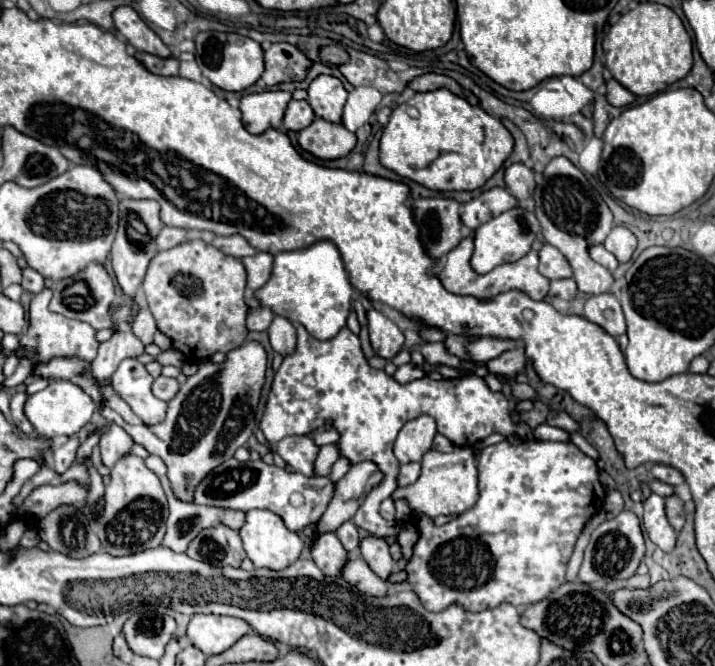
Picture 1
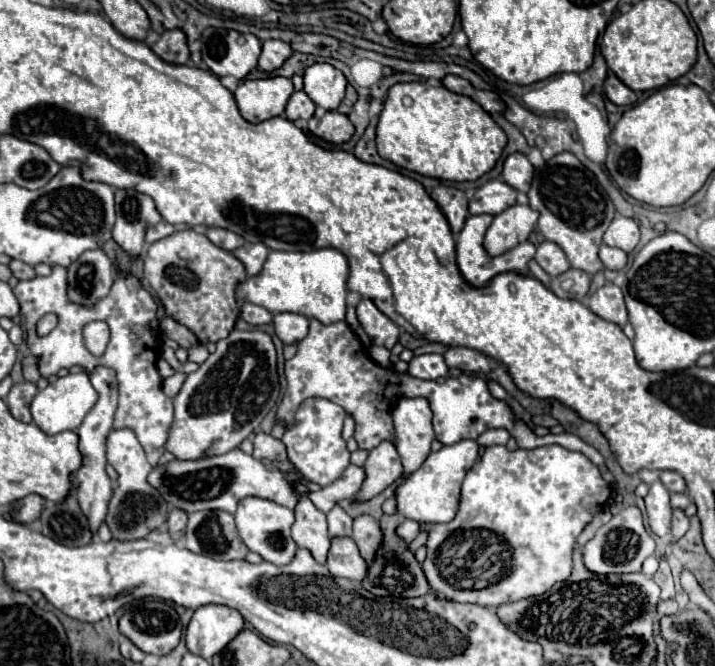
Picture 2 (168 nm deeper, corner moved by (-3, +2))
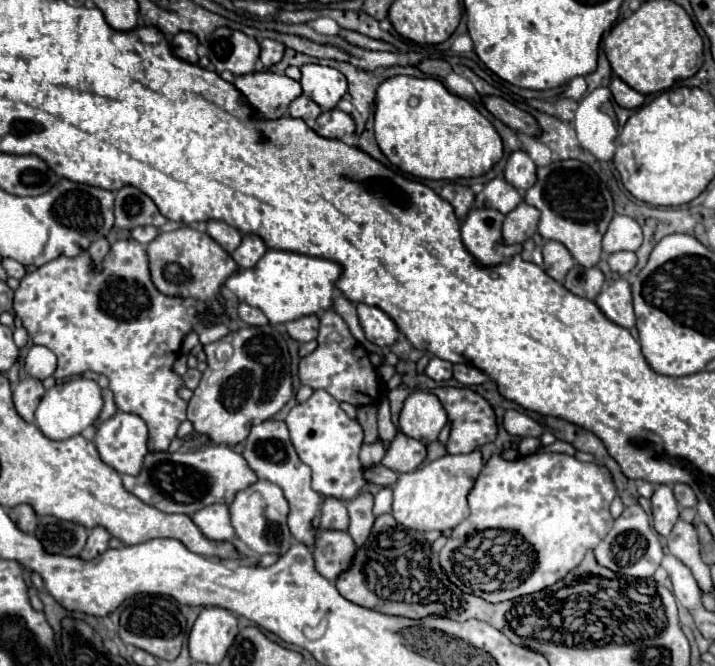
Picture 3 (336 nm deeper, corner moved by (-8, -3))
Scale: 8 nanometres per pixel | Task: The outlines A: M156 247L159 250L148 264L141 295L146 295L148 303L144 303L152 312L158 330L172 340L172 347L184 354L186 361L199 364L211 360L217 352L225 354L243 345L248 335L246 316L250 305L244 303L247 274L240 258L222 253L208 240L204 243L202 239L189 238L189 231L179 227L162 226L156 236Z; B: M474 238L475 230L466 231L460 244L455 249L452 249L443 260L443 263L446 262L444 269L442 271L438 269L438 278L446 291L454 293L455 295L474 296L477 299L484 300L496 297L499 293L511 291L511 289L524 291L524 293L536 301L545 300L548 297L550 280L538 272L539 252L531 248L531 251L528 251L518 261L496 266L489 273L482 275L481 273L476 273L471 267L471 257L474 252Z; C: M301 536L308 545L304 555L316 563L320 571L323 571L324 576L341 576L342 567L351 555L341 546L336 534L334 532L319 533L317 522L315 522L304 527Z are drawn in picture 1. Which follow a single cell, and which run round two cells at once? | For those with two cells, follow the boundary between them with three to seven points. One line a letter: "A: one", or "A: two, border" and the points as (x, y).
A: two, border (189, 238), (174, 246), (159, 250)
B: one
C: one

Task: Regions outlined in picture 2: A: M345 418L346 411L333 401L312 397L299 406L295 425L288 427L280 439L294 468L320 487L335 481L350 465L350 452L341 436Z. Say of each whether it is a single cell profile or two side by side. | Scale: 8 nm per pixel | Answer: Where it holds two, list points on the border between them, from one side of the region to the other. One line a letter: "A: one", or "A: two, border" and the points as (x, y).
A: one

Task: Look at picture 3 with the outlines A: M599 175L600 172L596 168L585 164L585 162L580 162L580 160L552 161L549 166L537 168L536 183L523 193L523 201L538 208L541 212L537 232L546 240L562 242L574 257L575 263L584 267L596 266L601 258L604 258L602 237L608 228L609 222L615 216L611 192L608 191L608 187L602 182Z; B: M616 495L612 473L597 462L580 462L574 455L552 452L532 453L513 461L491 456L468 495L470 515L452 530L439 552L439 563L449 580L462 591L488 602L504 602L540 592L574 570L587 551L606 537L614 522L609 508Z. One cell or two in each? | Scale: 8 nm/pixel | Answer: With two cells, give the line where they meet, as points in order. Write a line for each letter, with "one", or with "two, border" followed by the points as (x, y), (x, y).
A: one
B: one

